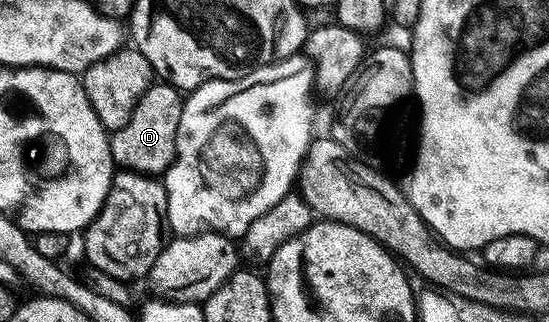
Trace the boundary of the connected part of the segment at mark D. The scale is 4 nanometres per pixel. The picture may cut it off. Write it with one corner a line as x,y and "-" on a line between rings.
154,83
149,86
148,91
135,103
135,111
127,124
112,130
109,139
109,150
113,156
113,164
118,170
142,175
164,175
177,157
177,132
179,131
179,119
181,118
181,107
183,104
182,90
168,83

